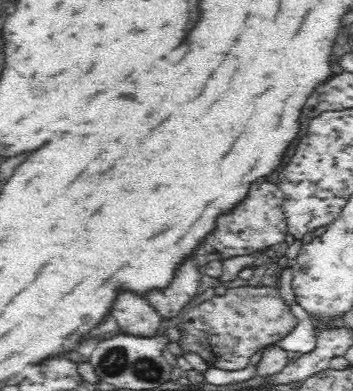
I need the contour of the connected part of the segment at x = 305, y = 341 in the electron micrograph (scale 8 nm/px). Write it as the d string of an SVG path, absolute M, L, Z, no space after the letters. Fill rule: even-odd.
M296 303L289 304L290 312L295 318L295 325L282 338L276 339L268 346L277 346L282 350L291 350L292 352L300 352L306 354L310 352L317 343L317 335L315 327L310 323L306 310Z

